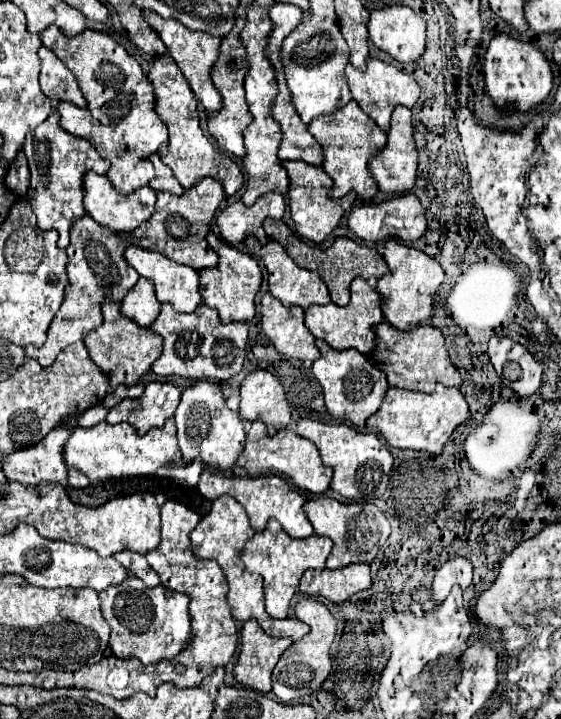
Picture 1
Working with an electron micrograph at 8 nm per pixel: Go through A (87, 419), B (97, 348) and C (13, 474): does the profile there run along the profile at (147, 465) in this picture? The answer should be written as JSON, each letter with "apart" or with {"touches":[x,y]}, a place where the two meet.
{"A":{"touches":[92,425]},"B":"apart","C":{"touches":[63,446]}}

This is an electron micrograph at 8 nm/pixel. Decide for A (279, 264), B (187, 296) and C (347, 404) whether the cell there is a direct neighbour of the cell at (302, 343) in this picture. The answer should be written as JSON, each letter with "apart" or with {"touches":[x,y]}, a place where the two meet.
{"A":{"touches":[284,304]},"B":"apart","C":{"touches":[318,350]}}

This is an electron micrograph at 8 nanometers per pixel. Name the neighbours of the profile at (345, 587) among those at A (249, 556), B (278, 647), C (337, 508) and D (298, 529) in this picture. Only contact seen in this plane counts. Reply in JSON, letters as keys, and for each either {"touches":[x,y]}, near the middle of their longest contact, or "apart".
{"A":{"touches":[307,570]},"B":"apart","C":{"touches":[347,564]},"D":"apart"}

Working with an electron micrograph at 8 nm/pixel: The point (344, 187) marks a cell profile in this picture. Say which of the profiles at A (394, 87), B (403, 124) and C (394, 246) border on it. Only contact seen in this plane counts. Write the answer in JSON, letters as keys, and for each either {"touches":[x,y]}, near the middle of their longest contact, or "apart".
{"A":{"touches":[368,115]},"B":{"touches":[369,160]},"C":"apart"}

